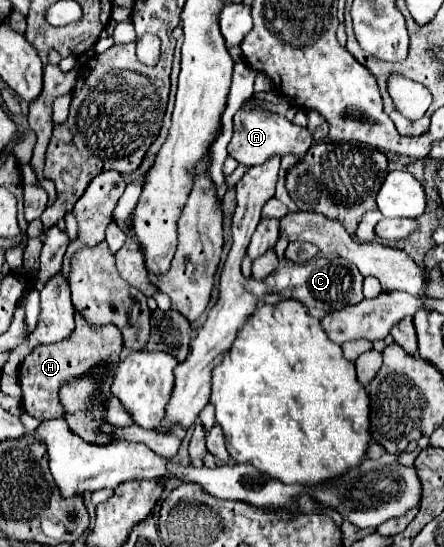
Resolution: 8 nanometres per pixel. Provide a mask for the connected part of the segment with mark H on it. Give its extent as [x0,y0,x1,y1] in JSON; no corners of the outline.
[18,316,122,420]

